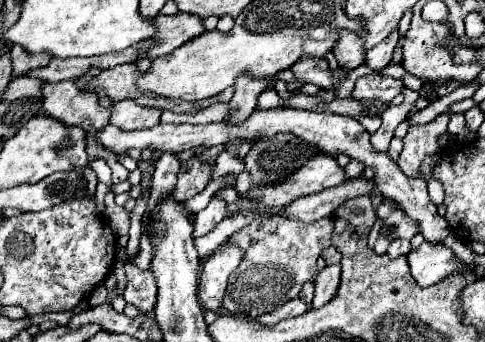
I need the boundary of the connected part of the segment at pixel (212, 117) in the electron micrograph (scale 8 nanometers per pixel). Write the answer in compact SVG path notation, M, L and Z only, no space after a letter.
M218 102L210 107L197 112L197 114L189 114L189 112L183 112L183 114L175 114L175 112L169 112L165 110L161 114L161 122L171 122L171 124L208 124L223 122L231 112L231 106L229 103Z

